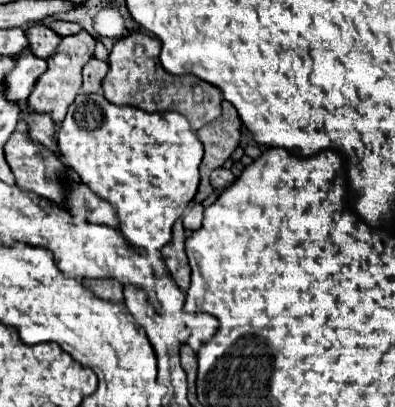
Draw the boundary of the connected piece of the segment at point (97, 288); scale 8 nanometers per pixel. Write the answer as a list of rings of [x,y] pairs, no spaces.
[[[86,278],[84,280],[86,286],[92,288],[92,292],[98,296],[98,298],[104,298],[104,300],[110,300],[110,302],[124,302],[122,298],[122,284],[116,282],[114,278]]]

